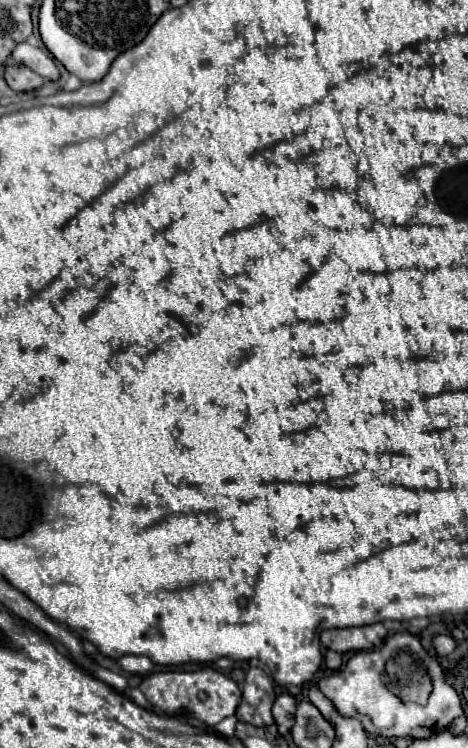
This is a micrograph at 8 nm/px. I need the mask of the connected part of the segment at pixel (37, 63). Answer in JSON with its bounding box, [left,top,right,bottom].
[12,43,60,81]

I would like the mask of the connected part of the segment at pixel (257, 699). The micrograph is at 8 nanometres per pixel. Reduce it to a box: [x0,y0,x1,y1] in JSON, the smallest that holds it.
[236,667,276,727]

